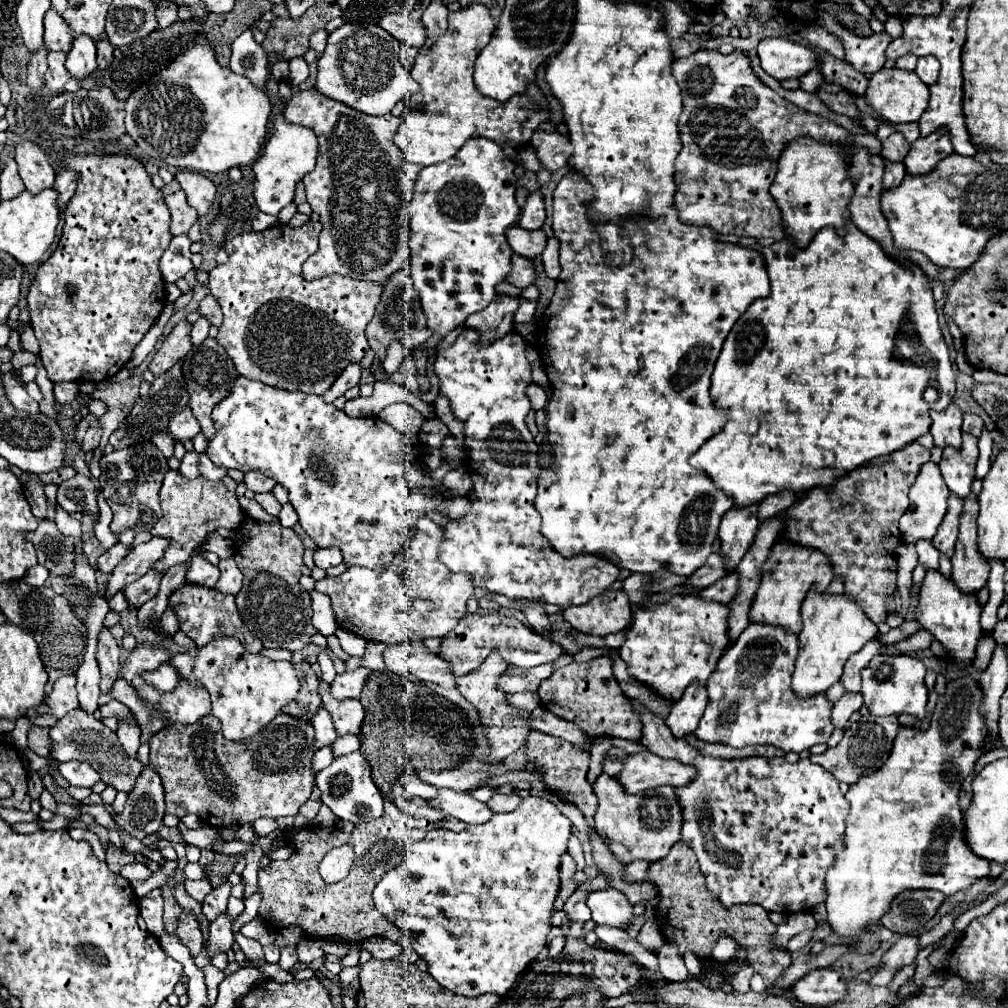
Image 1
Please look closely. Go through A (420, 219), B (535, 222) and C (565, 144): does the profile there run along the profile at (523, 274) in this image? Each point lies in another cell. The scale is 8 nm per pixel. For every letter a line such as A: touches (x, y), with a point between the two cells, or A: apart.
A: touches (511, 267)
B: apart
C: apart

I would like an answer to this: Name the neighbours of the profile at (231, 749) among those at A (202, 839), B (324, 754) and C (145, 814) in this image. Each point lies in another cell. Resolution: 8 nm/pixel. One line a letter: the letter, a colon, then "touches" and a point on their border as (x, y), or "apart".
A: touches (210, 825)
B: touches (312, 760)
C: touches (161, 784)

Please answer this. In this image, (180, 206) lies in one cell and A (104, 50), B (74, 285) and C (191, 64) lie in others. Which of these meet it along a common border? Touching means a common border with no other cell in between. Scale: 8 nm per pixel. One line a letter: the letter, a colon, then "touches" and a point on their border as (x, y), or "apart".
A: apart
B: touches (170, 216)
C: apart

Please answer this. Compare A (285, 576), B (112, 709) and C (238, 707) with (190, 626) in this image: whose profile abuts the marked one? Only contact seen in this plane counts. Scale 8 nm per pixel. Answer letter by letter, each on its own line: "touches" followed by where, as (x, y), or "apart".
A: touches (245, 625)
B: apart
C: touches (231, 637)

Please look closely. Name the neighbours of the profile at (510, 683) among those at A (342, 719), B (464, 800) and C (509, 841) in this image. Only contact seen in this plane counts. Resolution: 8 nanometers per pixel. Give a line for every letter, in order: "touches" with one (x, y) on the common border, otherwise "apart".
A: apart
B: apart
C: apart

